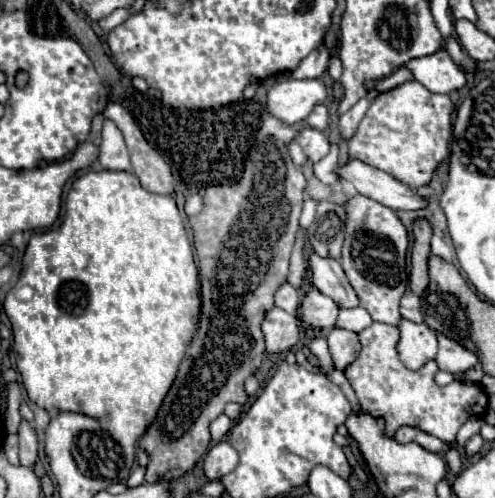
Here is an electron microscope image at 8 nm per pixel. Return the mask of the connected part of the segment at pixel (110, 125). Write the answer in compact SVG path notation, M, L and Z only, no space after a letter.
M104 119L98 161L100 161L102 169L106 169L106 171L132 171L124 137L122 137L120 129L116 127L116 123L110 119Z

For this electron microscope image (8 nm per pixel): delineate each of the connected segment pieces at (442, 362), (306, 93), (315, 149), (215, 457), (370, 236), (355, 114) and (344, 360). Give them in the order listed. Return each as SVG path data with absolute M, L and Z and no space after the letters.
M440 333L436 363L442 371L448 371L452 375L460 375L460 373L468 371L470 367L474 367L478 363L478 357L476 357L476 353L472 353L470 349L466 349L458 341L452 341Z
M286 79L268 89L266 109L278 121L294 125L306 119L318 103L324 103L326 95L326 85L320 79Z
M306 127L298 133L296 141L300 143L300 147L304 149L304 153L308 155L310 161L320 161L322 157L326 157L328 149L330 149L330 141L326 137L326 133L318 131L318 129L312 129L312 127Z
M220 441L204 457L204 473L210 481L222 479L238 465L238 453L228 441Z
M356 195L346 203L346 239L342 247L344 273L360 297L360 305L380 323L400 323L400 299L406 291L408 235L394 209Z
M376 89L368 91L368 93L350 109L350 111L346 111L346 113L340 117L338 129L340 129L340 135L342 135L344 139L350 139L350 137L354 135L354 131L356 131L360 119L364 117L364 113L368 111L368 107L372 105L372 101L374 101L378 95L380 95L380 93L378 93Z
M334 327L328 331L328 347L332 353L334 367L344 371L360 353L360 339L358 333Z

